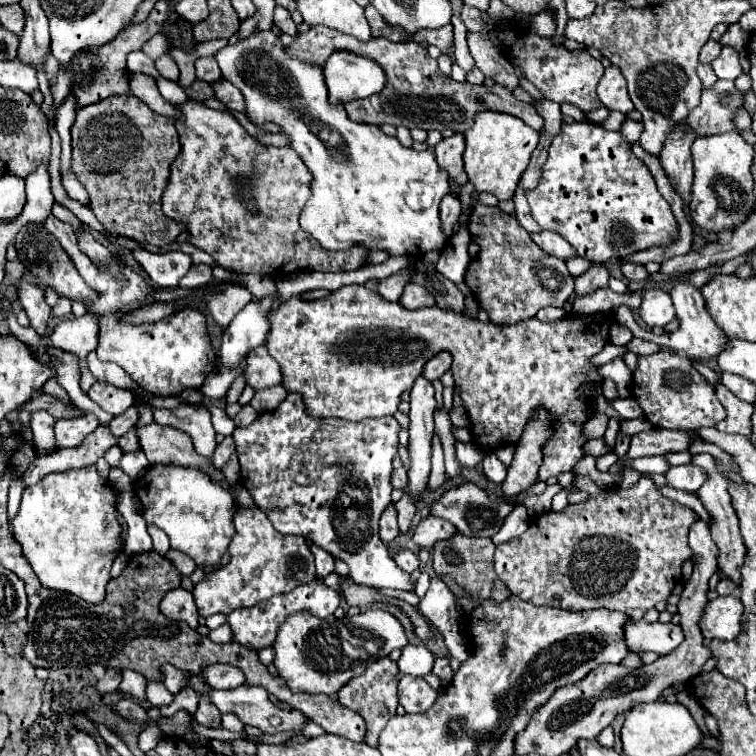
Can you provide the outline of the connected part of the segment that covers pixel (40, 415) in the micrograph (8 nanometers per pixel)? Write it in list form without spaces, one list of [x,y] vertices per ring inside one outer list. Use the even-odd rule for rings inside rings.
[[[37,411],[31,415],[33,445],[35,445],[37,455],[51,455],[57,451],[53,425],[55,425],[55,419],[47,411]]]

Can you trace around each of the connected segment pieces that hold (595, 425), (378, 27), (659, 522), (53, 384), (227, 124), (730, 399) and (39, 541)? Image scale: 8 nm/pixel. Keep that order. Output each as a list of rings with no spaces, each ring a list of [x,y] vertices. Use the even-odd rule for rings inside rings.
[[[595,413],[595,415],[583,425],[583,433],[585,433],[589,439],[603,437],[603,435],[605,435],[605,429],[607,429],[607,415],[603,415],[603,413]]]
[[[373,5],[365,7],[365,15],[367,15],[367,19],[369,19],[373,37],[383,37],[383,39],[389,39],[389,41],[395,41],[395,43],[409,41],[409,37],[405,35],[405,31],[403,31],[403,29],[397,29],[397,27],[391,27],[391,25],[381,17],[381,13],[377,13],[377,9],[375,9]]]
[[[641,475],[641,479],[639,479],[633,487],[629,487],[629,489],[621,489],[621,487],[615,487],[615,491],[603,489],[603,491],[599,491],[597,495],[589,495],[589,499],[583,501],[583,503],[567,505],[567,507],[565,507],[563,511],[559,511],[559,513],[549,511],[549,513],[545,513],[545,515],[533,519],[531,525],[529,525],[529,529],[527,529],[523,535],[519,535],[519,537],[515,537],[515,539],[511,539],[511,541],[507,541],[507,543],[497,545],[497,549],[495,549],[495,573],[497,573],[497,577],[507,585],[507,589],[509,589],[513,595],[517,595],[517,597],[521,597],[521,599],[525,599],[525,601],[531,601],[531,603],[535,603],[535,605],[559,607],[559,609],[569,609],[569,611],[609,609],[609,611],[621,611],[621,613],[625,613],[625,615],[631,617],[631,619],[641,619],[651,607],[655,607],[659,601],[667,599],[667,597],[671,595],[671,589],[675,587],[675,583],[681,581],[681,567],[683,567],[683,563],[689,561],[689,559],[693,559],[693,551],[691,551],[691,547],[689,547],[689,543],[687,543],[687,533],[689,533],[689,527],[691,527],[695,521],[697,521],[697,513],[695,513],[693,509],[689,509],[689,507],[685,507],[685,505],[681,505],[681,503],[677,503],[677,501],[671,501],[669,497],[665,497],[665,495],[657,489],[655,481],[653,481],[649,475]],[[551,563],[557,563],[557,565],[559,565],[561,571],[559,571],[557,575],[551,575],[551,573],[549,573],[549,565],[551,565]]]
[[[49,379],[49,383],[43,387],[43,391],[45,391],[45,393],[51,393],[51,395],[57,395],[63,403],[69,403],[69,395],[67,395],[67,391],[57,383],[57,379]]]
[[[189,99],[183,105],[177,105],[177,109],[179,109],[179,117],[175,119],[175,127],[181,139],[181,153],[177,155],[171,167],[169,187],[165,189],[163,195],[163,213],[169,219],[183,223],[187,227],[191,235],[189,243],[209,253],[227,271],[257,273],[257,275],[267,275],[271,279],[275,279],[277,275],[281,279],[301,269],[339,273],[361,267],[369,251],[359,247],[351,247],[345,251],[325,251],[311,235],[305,235],[305,231],[301,231],[299,215],[307,203],[313,175],[307,169],[307,165],[301,161],[301,157],[295,153],[295,149],[261,145],[243,129],[243,125],[231,113],[209,109],[199,101]],[[239,177],[251,177],[253,191],[257,193],[257,207],[259,207],[257,215],[245,211],[245,207],[241,207],[235,195],[235,183]]]
[[[721,381],[717,383],[715,387],[715,395],[717,399],[721,401],[721,405],[725,407],[727,411],[727,419],[721,421],[717,425],[719,431],[723,433],[741,433],[745,437],[749,437],[749,431],[751,431],[751,415],[753,415],[753,405],[743,405],[739,399],[733,397],[731,391],[727,391]]]
[[[87,465],[87,467],[79,467],[79,469],[69,469],[69,471],[63,471],[63,473],[49,473],[49,475],[43,477],[39,483],[27,487],[27,489],[23,491],[21,511],[19,511],[19,515],[13,519],[11,525],[13,525],[15,541],[17,541],[17,543],[21,545],[21,549],[23,549],[23,557],[31,563],[31,567],[33,567],[33,571],[35,571],[35,575],[39,577],[39,581],[41,581],[43,587],[53,589],[53,591],[71,593],[71,595],[81,597],[83,601],[93,603],[93,605],[97,605],[97,603],[101,603],[101,601],[105,599],[105,587],[107,587],[107,583],[109,583],[109,579],[111,579],[111,573],[109,573],[109,571],[111,571],[111,565],[113,565],[113,561],[115,561],[115,555],[113,555],[113,553],[117,553],[117,551],[121,549],[123,527],[121,527],[121,523],[119,523],[119,519],[117,519],[117,513],[115,513],[115,491],[113,491],[111,483],[97,473],[97,467],[95,467],[95,465]]]

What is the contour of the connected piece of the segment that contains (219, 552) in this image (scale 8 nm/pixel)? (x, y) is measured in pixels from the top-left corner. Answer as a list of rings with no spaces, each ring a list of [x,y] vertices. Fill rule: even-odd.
[[[159,463],[151,465],[145,475],[135,481],[135,493],[143,505],[145,521],[167,533],[171,549],[187,553],[199,567],[221,563],[235,535],[235,497],[223,483],[213,481],[205,471],[193,467]]]

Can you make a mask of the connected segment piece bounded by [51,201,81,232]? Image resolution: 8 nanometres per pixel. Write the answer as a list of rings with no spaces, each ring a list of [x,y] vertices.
[[[56,201],[53,204],[51,212],[58,219],[69,223],[75,232],[79,229],[81,223],[79,219],[72,212],[70,212]]]

